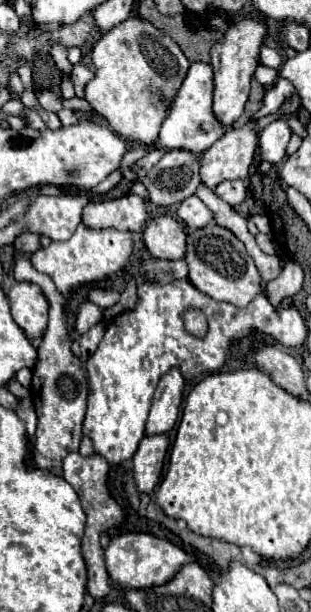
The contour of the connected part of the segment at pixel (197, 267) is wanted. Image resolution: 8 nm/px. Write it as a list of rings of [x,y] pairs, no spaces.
[[[208,224],[198,230],[188,232],[186,242],[186,264],[188,264],[188,280],[212,300],[230,302],[234,306],[250,304],[250,300],[266,290],[266,282],[260,278],[256,264],[248,256],[244,244],[230,232],[218,224]]]

